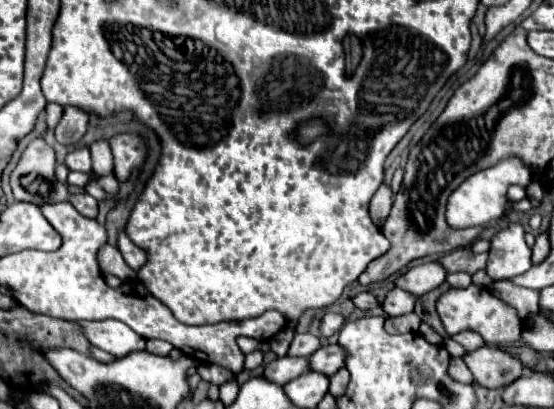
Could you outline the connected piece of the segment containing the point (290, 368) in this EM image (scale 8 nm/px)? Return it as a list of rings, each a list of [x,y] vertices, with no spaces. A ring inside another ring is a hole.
[[[284,356],[284,358],[278,358],[276,362],[268,364],[266,370],[264,370],[264,376],[276,384],[288,384],[290,380],[302,376],[304,372],[310,370],[310,364],[308,364],[308,358],[292,358],[292,356]]]

